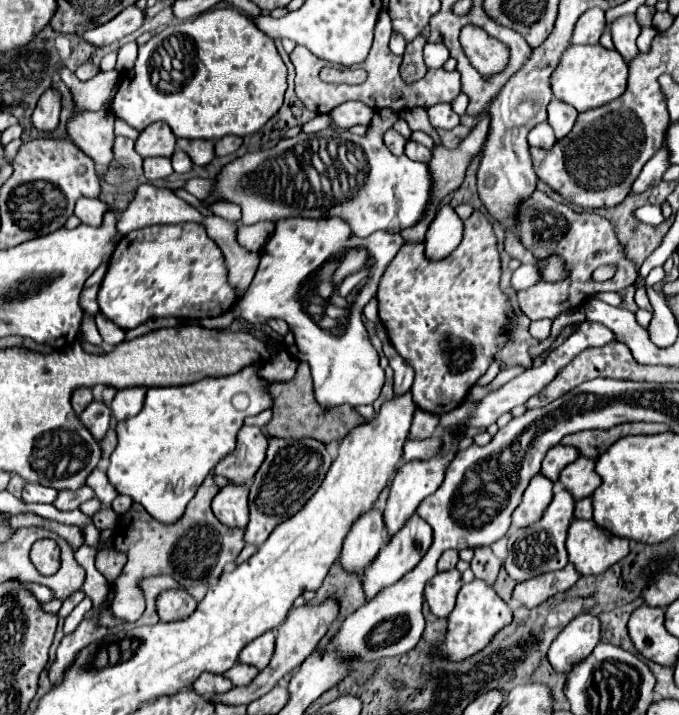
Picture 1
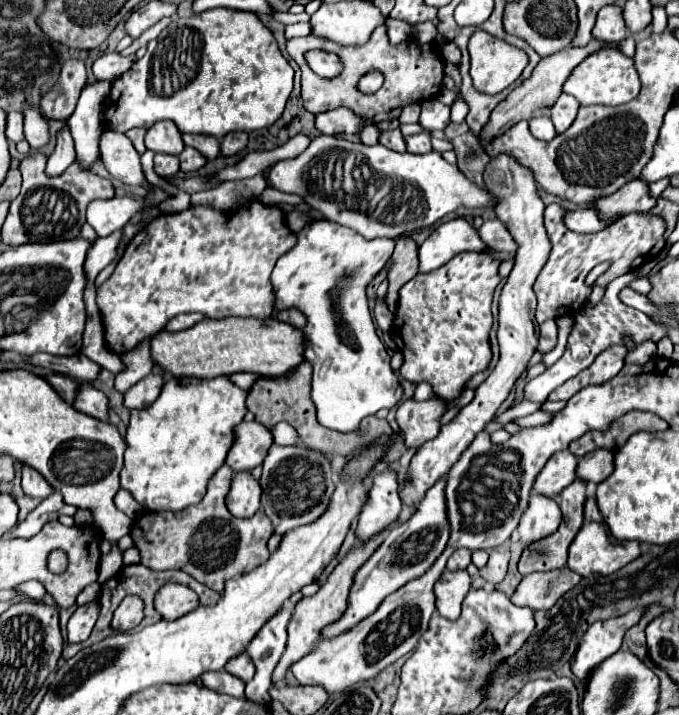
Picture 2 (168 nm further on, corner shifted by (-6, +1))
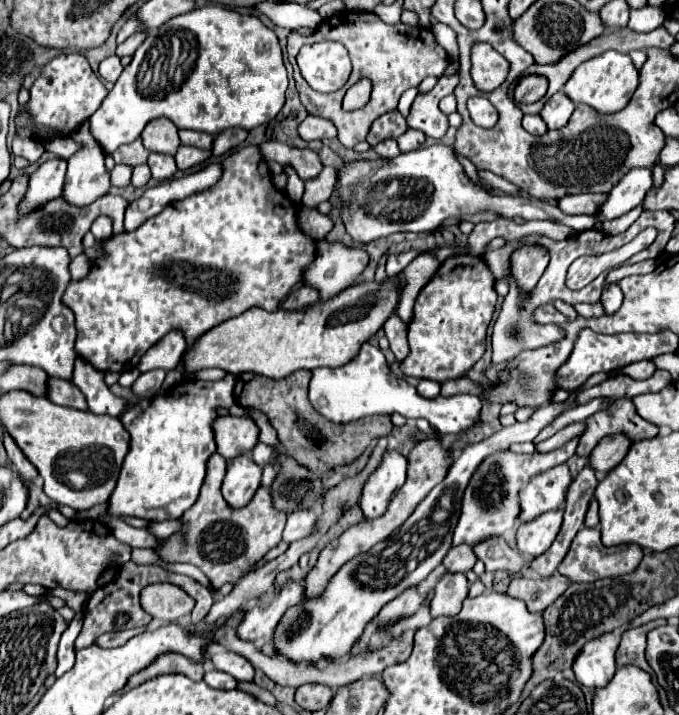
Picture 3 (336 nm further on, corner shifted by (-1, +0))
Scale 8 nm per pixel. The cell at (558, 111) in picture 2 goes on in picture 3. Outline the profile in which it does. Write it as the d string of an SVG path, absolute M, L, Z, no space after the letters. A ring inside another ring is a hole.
M557 92L547 100L545 108L541 110L541 118L545 120L549 130L559 130L569 122L573 110L575 110L575 104L563 92Z

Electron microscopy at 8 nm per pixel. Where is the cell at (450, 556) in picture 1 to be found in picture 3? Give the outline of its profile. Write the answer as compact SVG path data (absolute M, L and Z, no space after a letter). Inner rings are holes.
M461 544L457 548L451 548L443 560L443 566L449 572L469 572L475 564L477 556L473 552L473 548L469 548L467 544Z

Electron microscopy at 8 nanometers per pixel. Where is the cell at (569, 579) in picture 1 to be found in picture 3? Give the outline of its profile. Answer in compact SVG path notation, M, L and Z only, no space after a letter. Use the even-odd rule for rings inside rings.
M553 574L549 578L513 578L507 594L513 598L521 598L529 612L543 612L551 606L561 592L569 586L569 578L563 574Z

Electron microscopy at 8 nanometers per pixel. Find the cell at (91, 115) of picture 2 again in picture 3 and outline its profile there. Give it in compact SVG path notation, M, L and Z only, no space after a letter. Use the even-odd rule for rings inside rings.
M83 122L71 138L81 148L69 158L63 196L69 204L85 206L111 190L111 176L105 166L103 148L93 138L89 122Z

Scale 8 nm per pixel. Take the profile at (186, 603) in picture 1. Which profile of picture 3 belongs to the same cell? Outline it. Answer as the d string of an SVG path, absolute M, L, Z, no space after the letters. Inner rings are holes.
M161 582L161 584L149 584L147 588L143 588L141 606L153 618L159 618L163 622L175 622L191 614L195 600L189 594L185 594L179 586Z

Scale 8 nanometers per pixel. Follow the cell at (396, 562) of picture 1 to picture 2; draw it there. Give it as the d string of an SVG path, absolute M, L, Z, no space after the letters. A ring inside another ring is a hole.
M442 477L434 487L430 487L430 491L426 491L424 499L416 507L416 513L406 523L394 527L384 539L384 543L372 553L372 557L356 571L348 597L348 607L342 619L322 629L322 639L332 639L350 631L350 627L358 625L362 619L372 615L380 607L382 599L386 599L386 595L398 591L398 587L404 587L410 579L418 579L418 575L424 575L434 565L438 555L442 555L442 551L446 549L450 537L444 487L446 487L446 477Z

